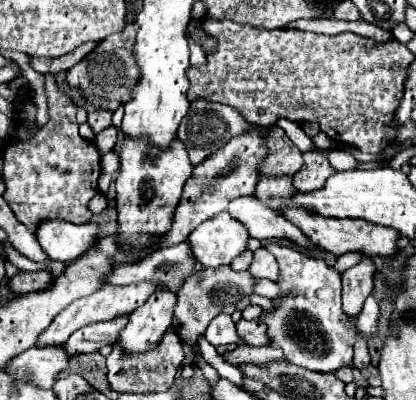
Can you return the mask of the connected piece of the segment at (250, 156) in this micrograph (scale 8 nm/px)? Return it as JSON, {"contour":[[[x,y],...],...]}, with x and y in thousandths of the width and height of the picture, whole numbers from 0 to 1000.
{"contour":[[[613,313],[613,323],[608,328],[594,328],[594,333],[584,333],[584,338],[575,338],[575,343],[565,343],[565,348],[555,348],[536,373],[526,373],[517,388],[507,388],[502,398],[493,398],[488,408],[478,408],[469,423],[464,423],[464,438],[454,443],[454,453],[445,458],[445,473],[440,473],[440,493],[435,493],[435,503],[430,503],[430,518],[421,523],[421,548],[416,548],[416,568],[411,568],[411,588],[401,588],[401,598],[392,598],[392,618],[406,618],[406,613],[425,613],[425,608],[435,608],[435,603],[445,603],[450,593],[454,593],[454,583],[464,578],[464,573],[474,573],[488,553],[498,553],[498,548],[507,548],[507,543],[517,543],[522,533],[531,533],[531,528],[541,528],[546,523],[546,508],[555,503],[555,498],[570,498],[570,493],[594,493],[594,488],[608,488],[608,478],[613,478],[613,463],[618,463],[618,453],[623,453],[623,438],[618,438],[618,418],[623,418],[623,408],[632,403],[632,388],[642,388],[642,368],[632,363],[632,343],[623,338],[627,328],[637,328],[637,323],[627,323],[627,318],[618,318]]]}

